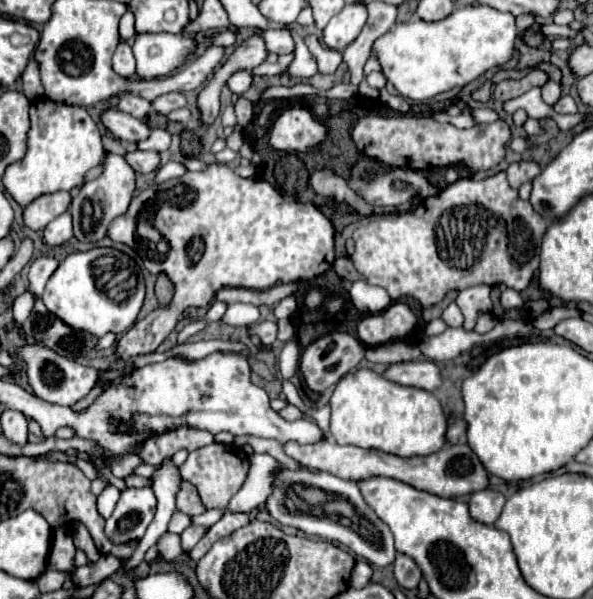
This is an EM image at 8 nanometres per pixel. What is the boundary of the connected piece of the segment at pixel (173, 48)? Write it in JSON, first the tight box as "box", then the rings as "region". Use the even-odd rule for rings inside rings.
{"box":[133,34,195,80],"region":[[[137,34],[133,44],[133,54],[137,60],[137,76],[143,80],[153,80],[167,76],[185,56],[195,48],[193,36],[179,34]]]}

